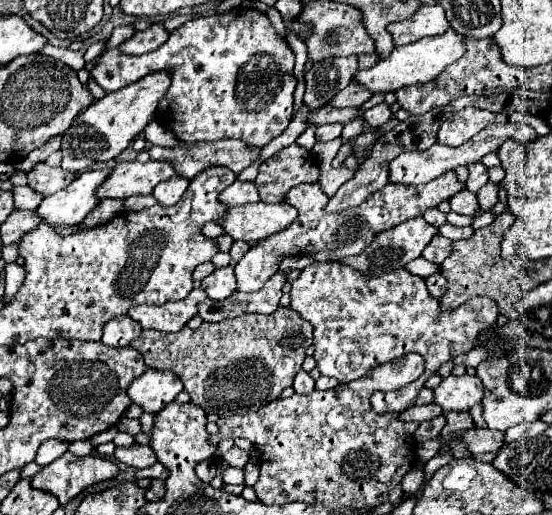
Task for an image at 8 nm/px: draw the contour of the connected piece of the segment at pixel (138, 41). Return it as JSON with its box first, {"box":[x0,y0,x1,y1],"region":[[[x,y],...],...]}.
{"box":[120,23,170,55],"region":[[[154,23],[144,31],[136,31],[132,39],[128,39],[126,43],[120,45],[120,49],[122,49],[122,53],[142,55],[142,53],[158,49],[168,37],[170,37],[170,33],[166,31],[164,23]]]}

